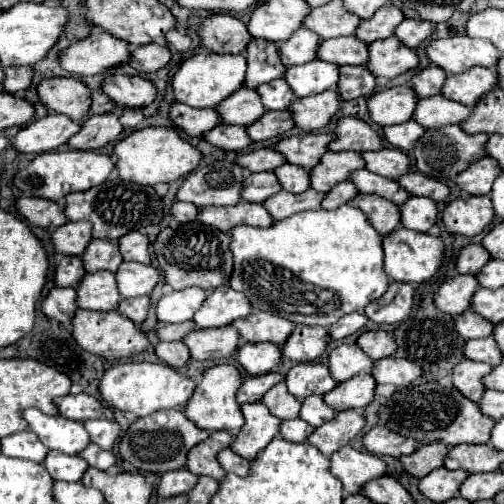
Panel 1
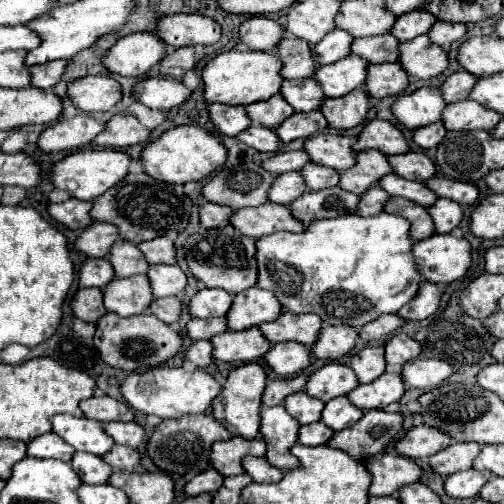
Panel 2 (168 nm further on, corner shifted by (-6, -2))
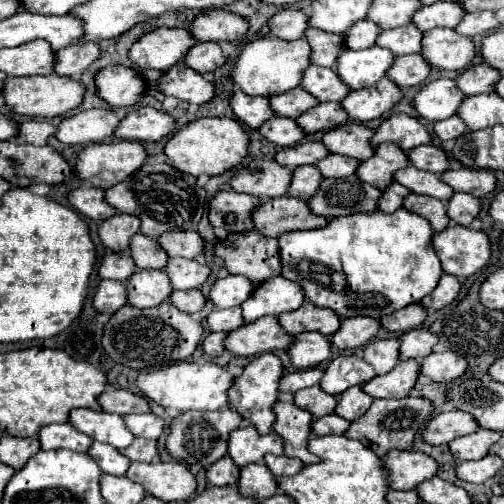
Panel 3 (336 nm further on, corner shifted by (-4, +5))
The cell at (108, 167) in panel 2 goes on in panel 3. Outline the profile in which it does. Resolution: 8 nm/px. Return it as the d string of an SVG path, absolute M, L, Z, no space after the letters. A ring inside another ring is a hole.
M100 142L78 152L74 174L94 188L110 188L134 174L146 162L146 150L140 142Z

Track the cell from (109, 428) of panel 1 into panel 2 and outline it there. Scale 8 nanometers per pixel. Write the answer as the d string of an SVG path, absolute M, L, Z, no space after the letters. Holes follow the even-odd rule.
M136 421L130 423L108 423L106 425L106 433L112 435L112 439L120 445L130 445L130 447L138 447L144 441L144 427L138 425Z

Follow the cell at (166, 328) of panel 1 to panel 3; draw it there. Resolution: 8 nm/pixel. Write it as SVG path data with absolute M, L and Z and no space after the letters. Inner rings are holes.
M228 308L228 310L212 310L208 314L208 328L212 332L230 332L238 326L242 326L242 310L240 308Z

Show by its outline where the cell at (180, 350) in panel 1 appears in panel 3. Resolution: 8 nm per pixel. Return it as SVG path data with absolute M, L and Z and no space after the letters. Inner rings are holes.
M212 332L212 334L208 334L208 336L202 340L204 354L206 354L206 356L212 356L212 358L220 356L220 354L224 352L224 344L222 344L224 338L226 338L224 332Z

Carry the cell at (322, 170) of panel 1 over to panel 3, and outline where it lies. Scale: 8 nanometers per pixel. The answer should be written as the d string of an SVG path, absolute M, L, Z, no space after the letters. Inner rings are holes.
M384 142L376 146L372 158L360 162L356 176L378 190L384 190L392 182L392 174L404 168L406 164L408 164L408 158L396 144Z

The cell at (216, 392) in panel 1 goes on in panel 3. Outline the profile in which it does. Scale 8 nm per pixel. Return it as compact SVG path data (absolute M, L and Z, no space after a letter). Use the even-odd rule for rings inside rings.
M272 352L270 354L260 354L244 368L244 372L234 380L234 384L228 390L230 408L236 410L246 422L250 422L260 434L268 434L272 430L272 422L274 422L272 404L276 402L276 396L278 396L280 376L282 376L280 358L274 356Z

